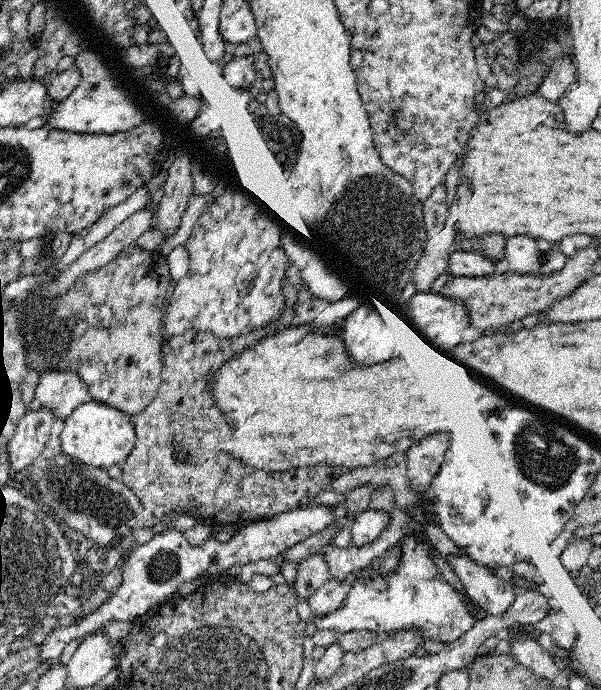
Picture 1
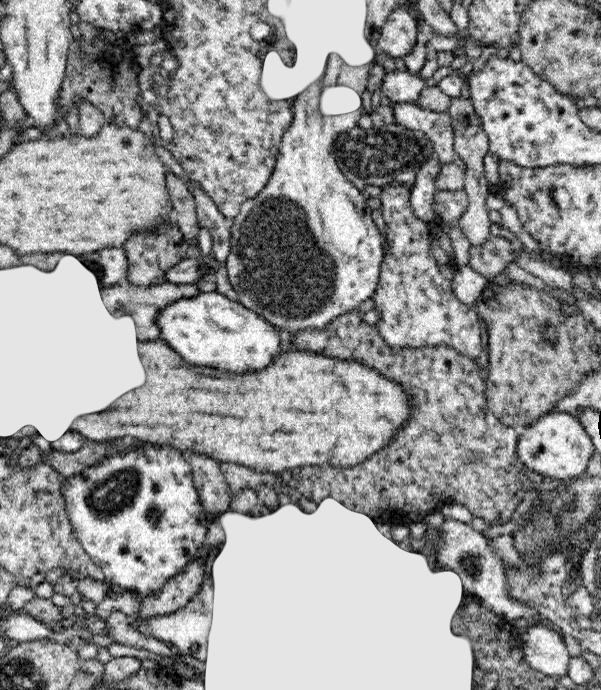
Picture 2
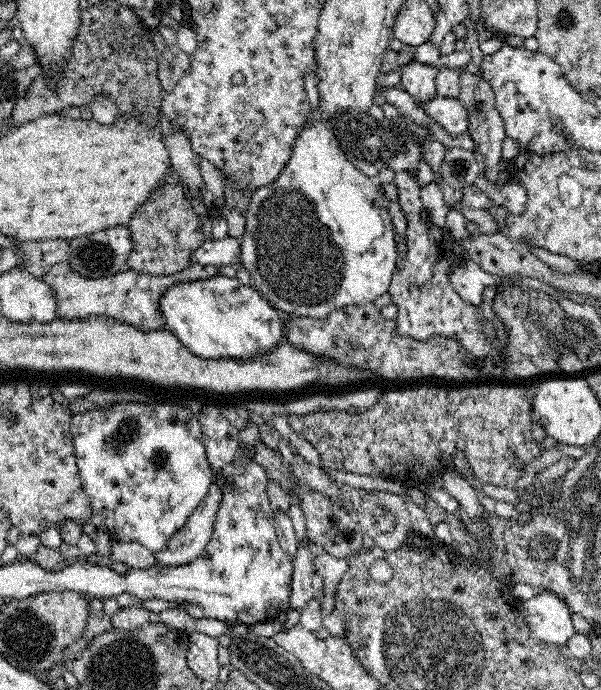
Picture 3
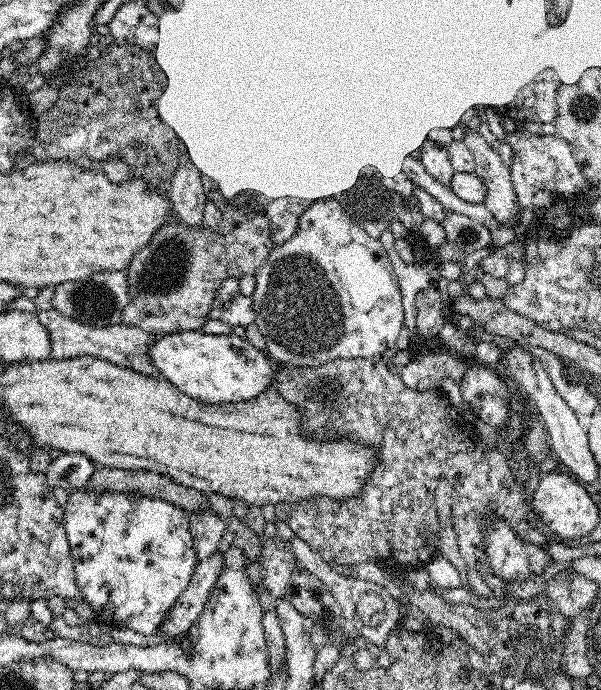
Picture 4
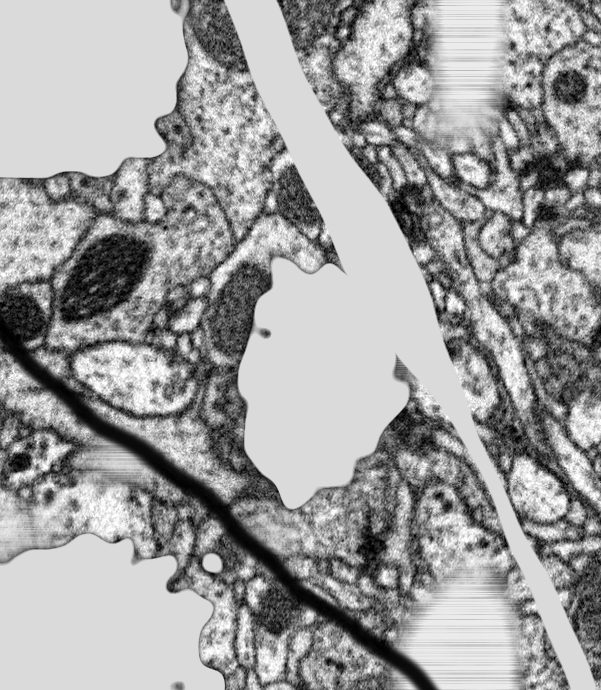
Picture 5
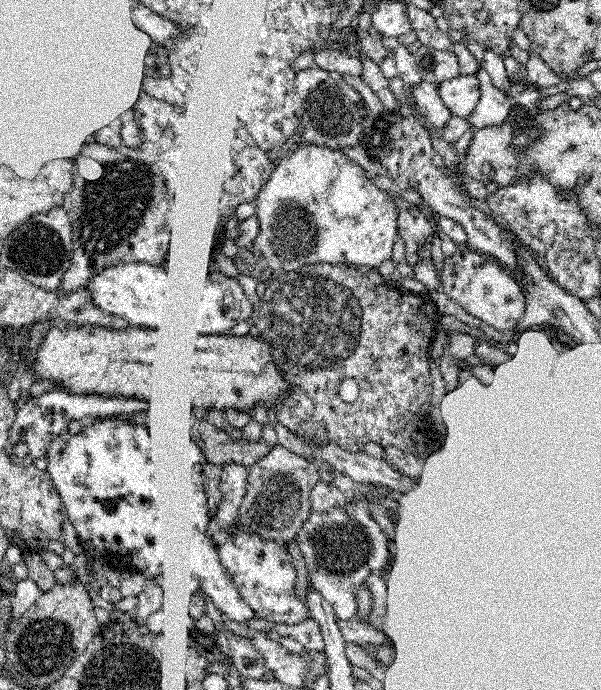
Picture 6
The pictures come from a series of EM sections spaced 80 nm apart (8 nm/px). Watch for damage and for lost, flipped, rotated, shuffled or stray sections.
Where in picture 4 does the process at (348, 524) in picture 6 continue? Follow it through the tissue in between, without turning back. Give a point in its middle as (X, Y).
(302, 635)

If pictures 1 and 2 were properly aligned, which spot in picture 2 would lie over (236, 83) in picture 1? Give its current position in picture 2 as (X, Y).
(398, 90)

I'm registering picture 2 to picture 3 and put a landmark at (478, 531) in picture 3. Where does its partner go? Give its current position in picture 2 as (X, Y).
(472, 563)

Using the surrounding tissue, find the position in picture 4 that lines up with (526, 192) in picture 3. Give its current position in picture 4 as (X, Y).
(533, 262)

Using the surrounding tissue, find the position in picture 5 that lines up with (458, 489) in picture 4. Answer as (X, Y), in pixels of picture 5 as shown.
(410, 490)

